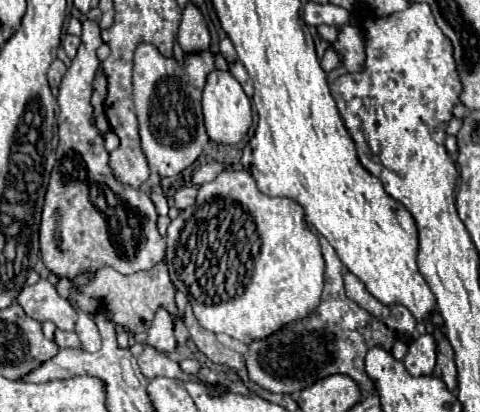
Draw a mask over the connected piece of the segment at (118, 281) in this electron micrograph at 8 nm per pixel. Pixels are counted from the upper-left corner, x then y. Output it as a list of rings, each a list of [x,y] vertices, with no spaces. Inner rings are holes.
[[[156,264],[156,268],[152,268],[148,272],[136,272],[132,276],[122,276],[112,268],[100,268],[96,272],[94,280],[88,280],[86,276],[80,276],[78,284],[80,284],[80,292],[74,292],[70,288],[68,280],[60,280],[56,290],[62,298],[72,296],[80,304],[80,308],[88,314],[92,314],[100,306],[100,302],[104,302],[114,312],[114,322],[128,328],[130,332],[146,332],[148,330],[146,322],[152,322],[154,312],[156,312],[158,306],[164,306],[172,314],[176,314],[176,304],[174,304],[176,288],[174,288],[174,284],[168,276],[166,264]]]

